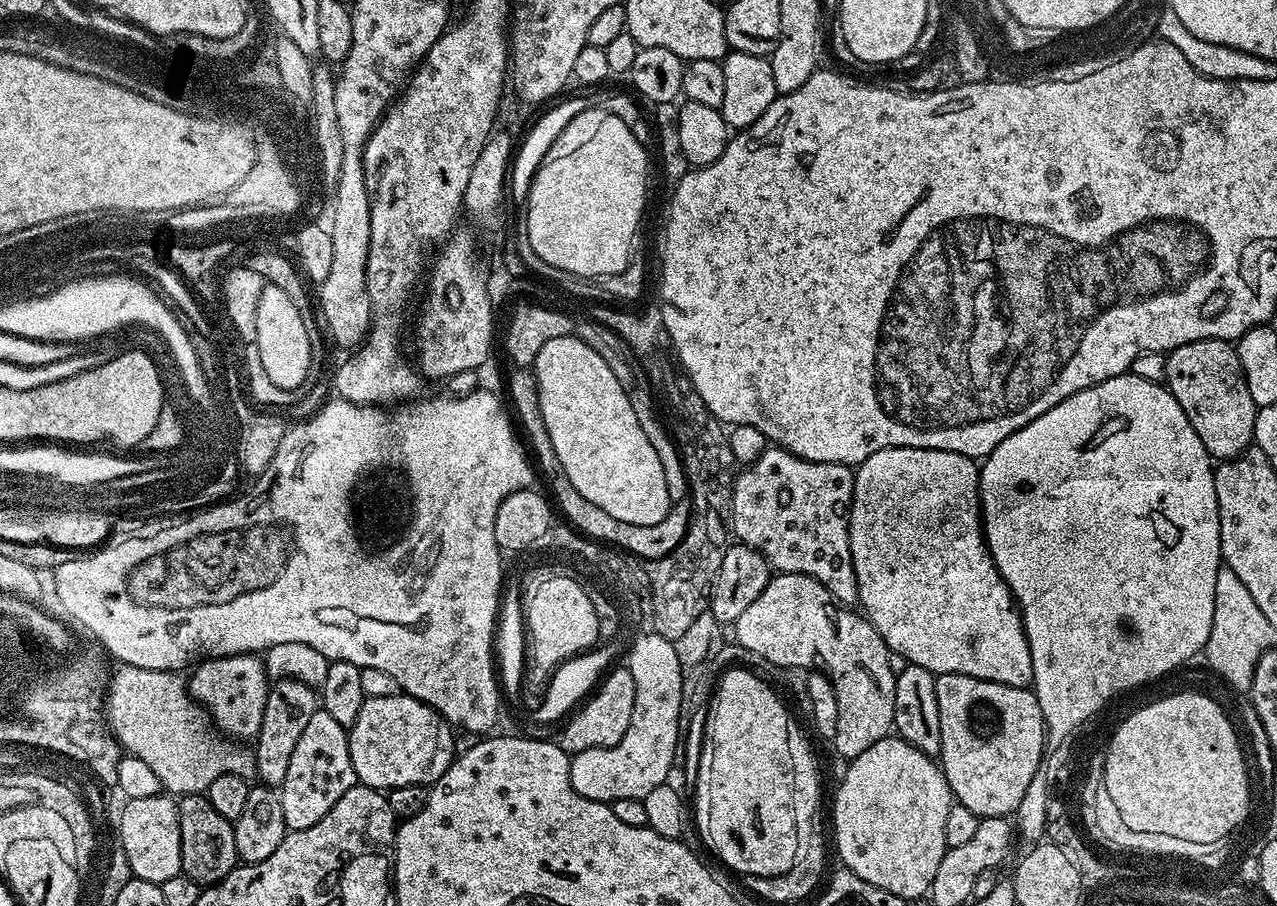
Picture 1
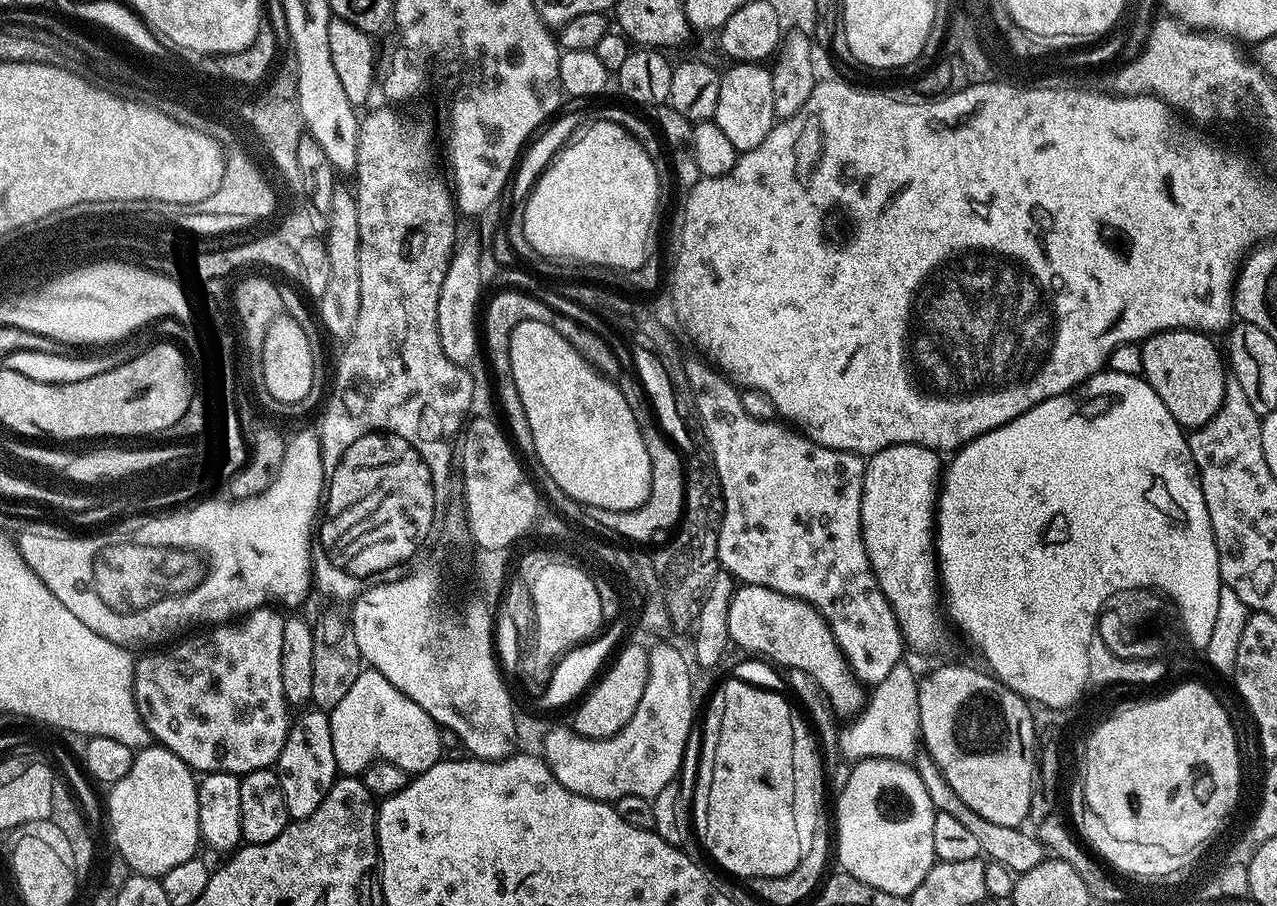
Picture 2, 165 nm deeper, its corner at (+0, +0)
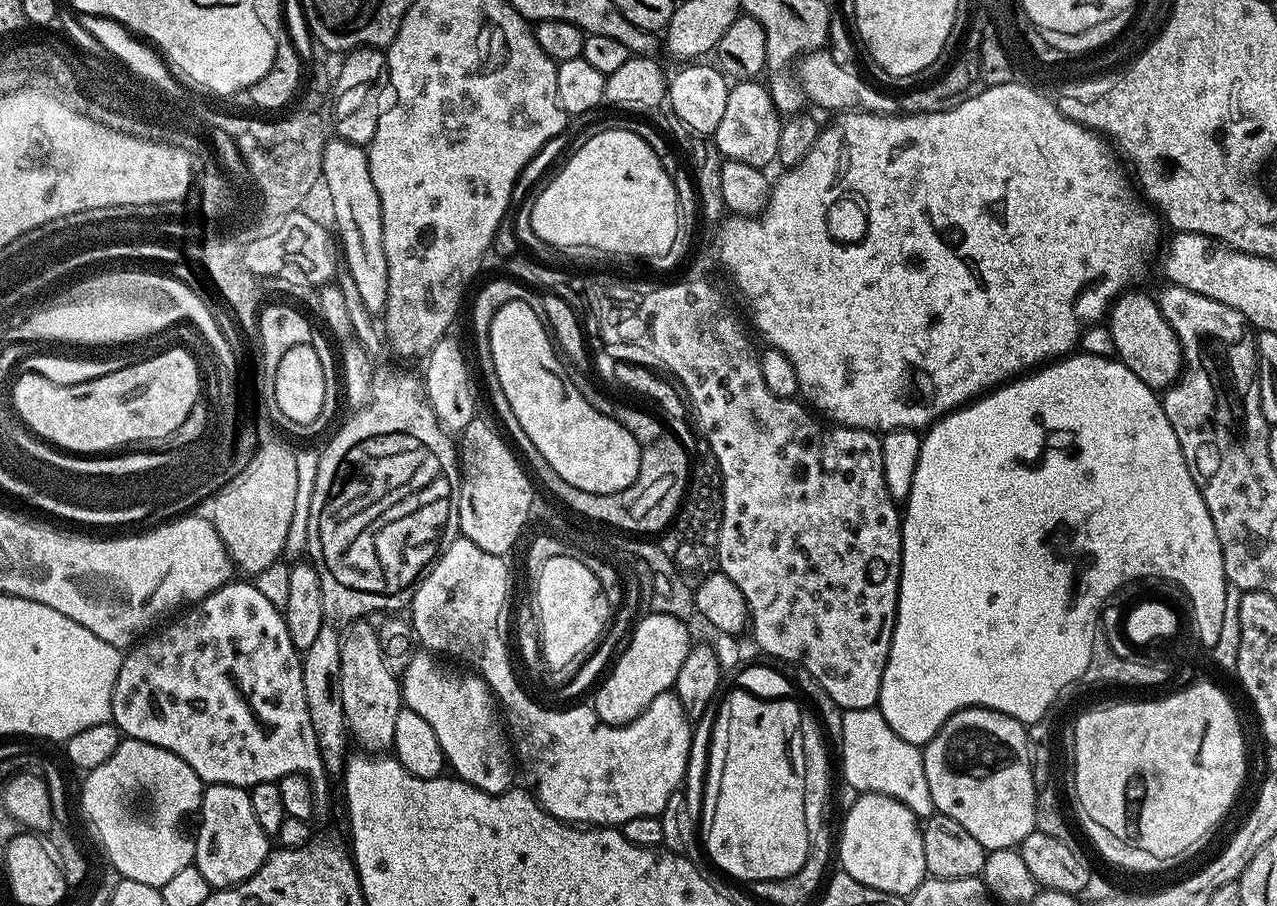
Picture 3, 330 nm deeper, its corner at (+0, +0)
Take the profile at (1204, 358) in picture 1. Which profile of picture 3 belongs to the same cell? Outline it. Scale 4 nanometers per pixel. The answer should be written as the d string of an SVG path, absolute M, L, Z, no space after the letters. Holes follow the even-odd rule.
M1128 290L1123 293L1113 303L1110 309L1110 320L1112 316L1112 331L1110 337L1113 340L1115 351L1118 353L1119 359L1126 365L1130 371L1138 378L1142 378L1142 382L1146 382L1149 388L1153 390L1164 390L1169 386L1175 385L1181 379L1182 369L1186 364L1186 352L1182 347L1182 341L1176 336L1176 331L1172 329L1164 313L1160 311L1159 303L1155 299L1151 300L1144 292L1136 292L1137 290Z

